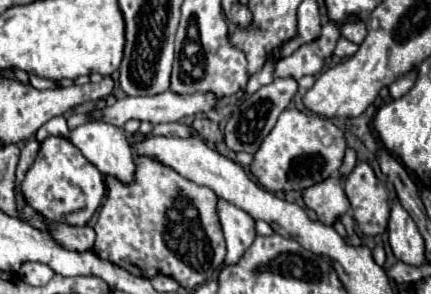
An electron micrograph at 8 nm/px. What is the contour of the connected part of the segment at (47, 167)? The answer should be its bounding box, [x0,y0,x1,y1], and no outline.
[23,137,105,225]

